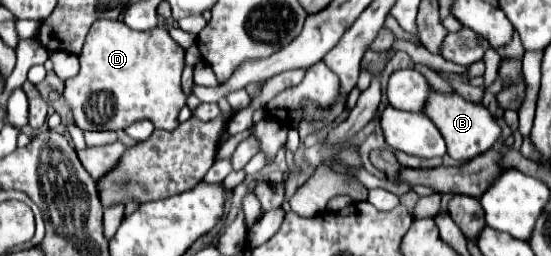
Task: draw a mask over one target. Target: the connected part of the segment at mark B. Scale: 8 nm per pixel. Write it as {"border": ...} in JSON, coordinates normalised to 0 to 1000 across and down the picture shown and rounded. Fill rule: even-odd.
{"border":[[[782,344],[768,438],[771,438],[771,453],[782,461],[782,477],[797,500],[800,531],[808,539],[811,602],[833,633],[848,633],[848,625],[884,594],[909,531],[909,500],[898,477],[898,461],[887,445],[887,430],[877,406],[862,406],[862,398],[844,391],[829,359],[804,367],[804,359],[793,359]]]}

